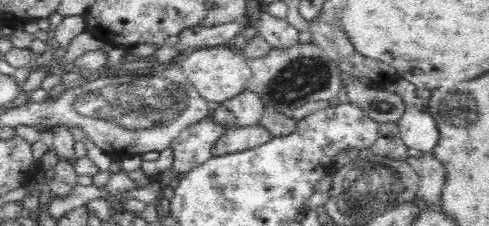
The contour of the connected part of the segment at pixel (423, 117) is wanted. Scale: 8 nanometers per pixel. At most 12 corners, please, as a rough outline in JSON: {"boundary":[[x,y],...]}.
{"boundary":[[395,77],[382,86],[403,97],[398,122],[408,148],[430,153],[438,127],[416,85]]}

